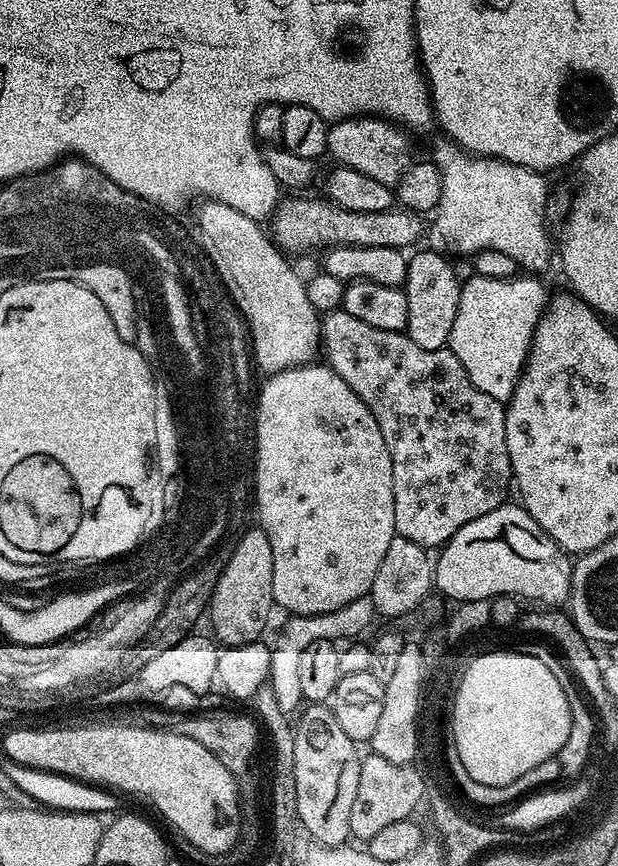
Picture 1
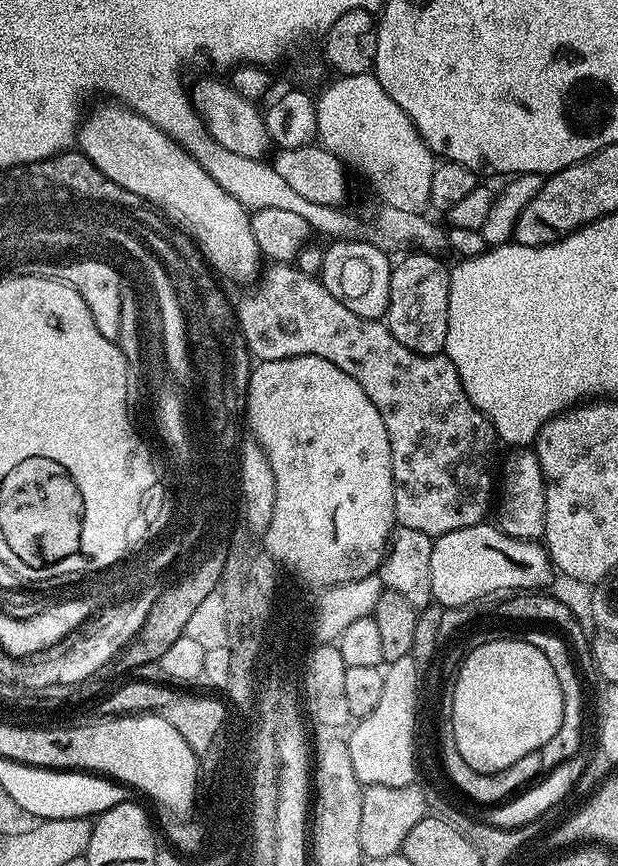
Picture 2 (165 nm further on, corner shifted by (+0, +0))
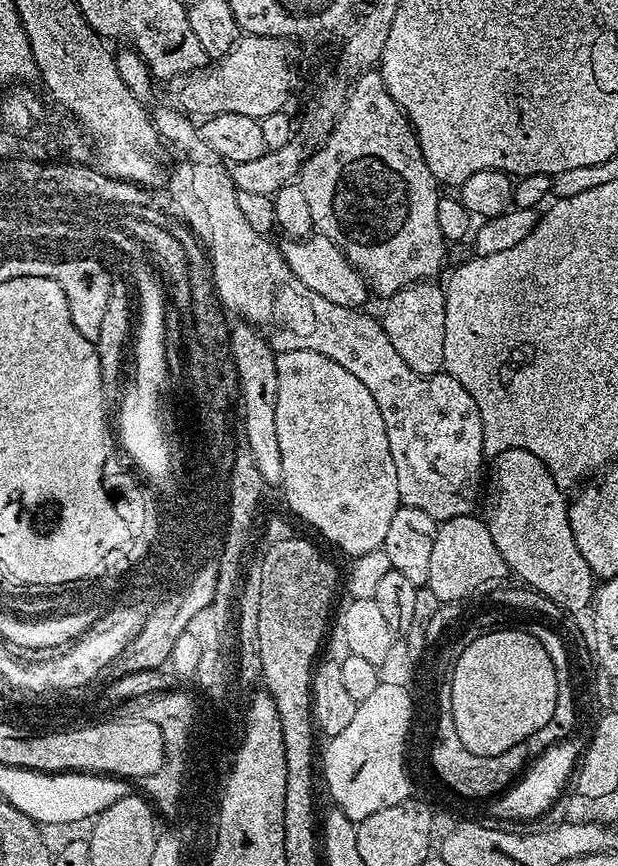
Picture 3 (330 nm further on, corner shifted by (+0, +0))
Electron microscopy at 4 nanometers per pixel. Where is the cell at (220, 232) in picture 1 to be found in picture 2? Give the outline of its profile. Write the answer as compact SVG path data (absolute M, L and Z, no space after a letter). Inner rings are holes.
M119 102L104 103L108 104L98 105L89 116L87 113L83 117L78 128L79 151L106 178L140 195L181 233L195 239L209 265L220 276L229 276L243 286L251 285L261 275L262 257L258 242L254 242L254 230L250 230L249 209L233 198L165 129Z

